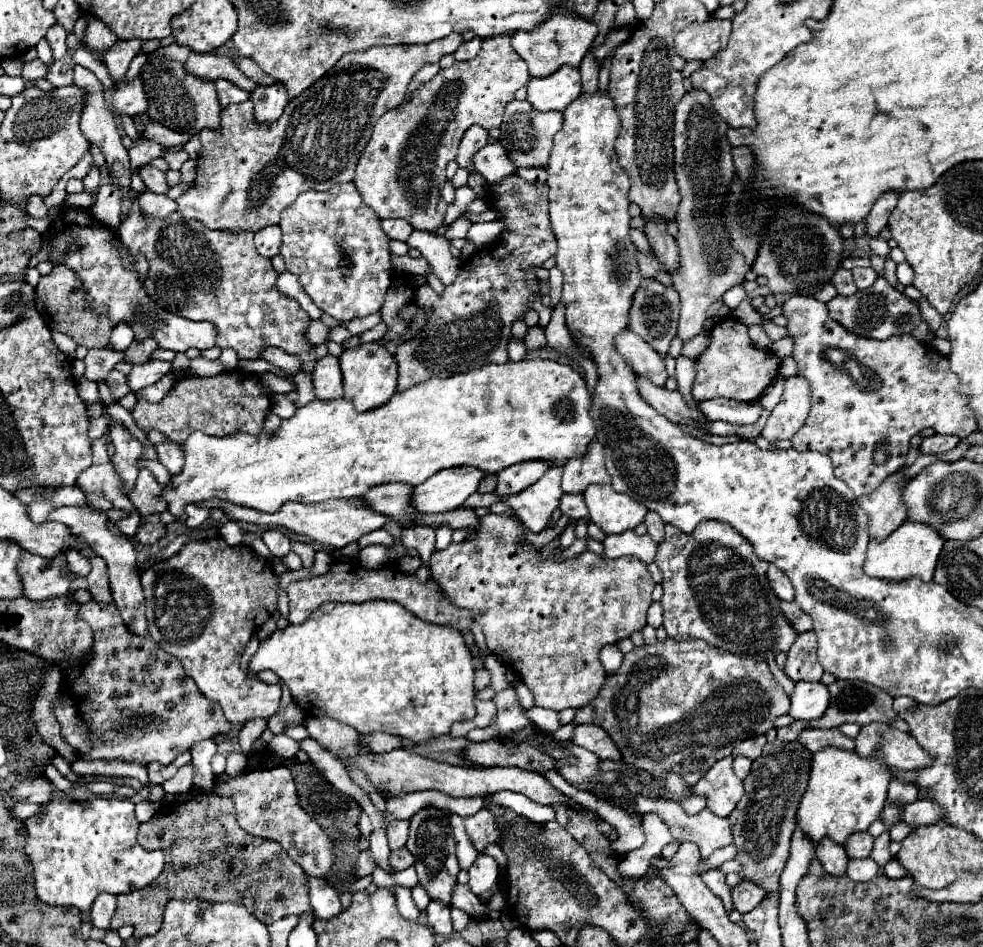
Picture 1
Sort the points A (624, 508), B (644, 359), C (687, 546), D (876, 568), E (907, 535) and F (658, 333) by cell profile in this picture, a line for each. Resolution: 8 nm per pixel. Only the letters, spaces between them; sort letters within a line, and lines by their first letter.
A
B
C
D E
F

